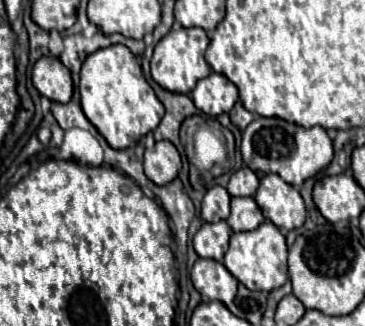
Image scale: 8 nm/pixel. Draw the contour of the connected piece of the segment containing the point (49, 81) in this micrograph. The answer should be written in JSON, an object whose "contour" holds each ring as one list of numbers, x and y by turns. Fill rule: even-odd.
{"contour":[[43,56,33,66,33,86,39,90,41,96,49,98,51,102,67,104,73,94,73,82,69,70,61,64,55,56]]}

